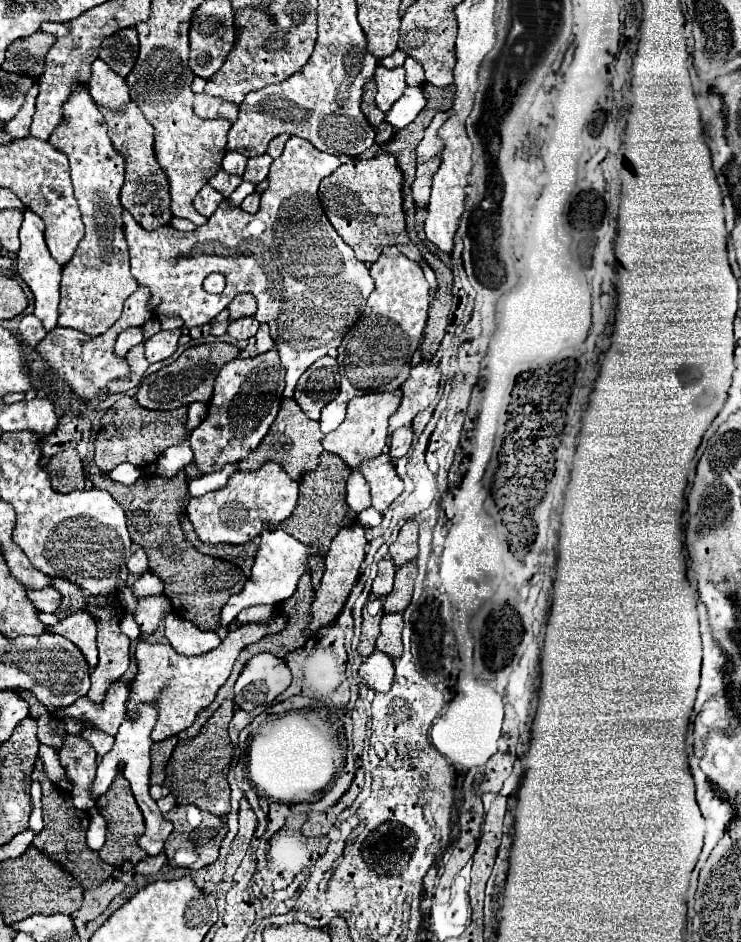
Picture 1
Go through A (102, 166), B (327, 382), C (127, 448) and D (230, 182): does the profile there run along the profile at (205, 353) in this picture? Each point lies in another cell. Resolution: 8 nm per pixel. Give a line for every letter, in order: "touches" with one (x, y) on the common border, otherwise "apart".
A: apart
B: apart
C: touches (157, 409)
D: apart

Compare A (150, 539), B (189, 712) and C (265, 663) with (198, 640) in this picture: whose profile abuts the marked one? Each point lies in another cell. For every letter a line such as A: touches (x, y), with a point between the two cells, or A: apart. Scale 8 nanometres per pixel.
A: touches (196, 625)
B: touches (194, 655)
C: apart

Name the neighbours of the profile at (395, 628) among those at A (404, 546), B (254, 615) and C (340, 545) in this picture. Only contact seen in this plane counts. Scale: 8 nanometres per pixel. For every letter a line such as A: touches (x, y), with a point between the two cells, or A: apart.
A: apart
B: apart
C: apart

